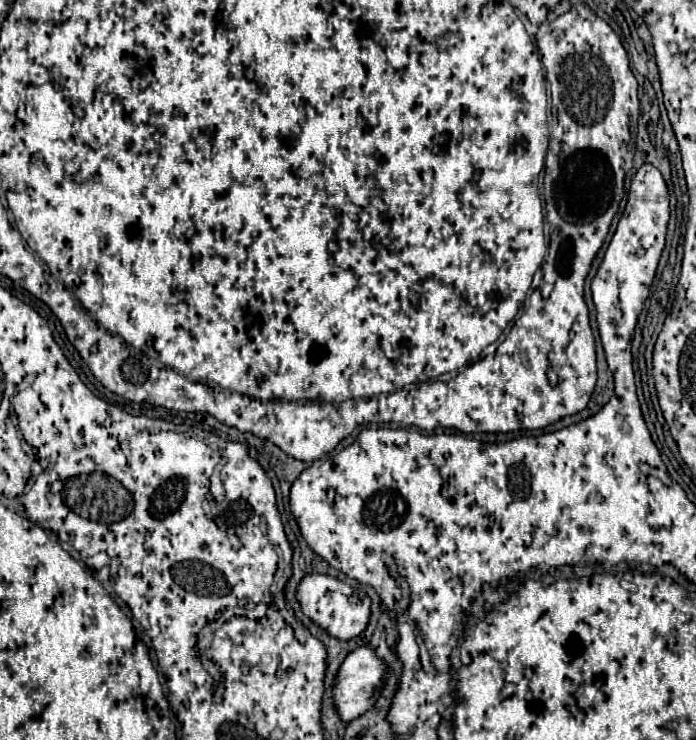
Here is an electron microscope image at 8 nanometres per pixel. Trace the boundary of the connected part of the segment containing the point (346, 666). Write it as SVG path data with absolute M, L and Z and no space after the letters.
M368 646L352 650L340 664L338 674L334 678L334 688L332 688L334 706L340 720L350 722L362 716L362 712L366 712L370 704L374 704L374 692L378 692L378 684L382 684L382 660L378 660L378 656L374 656L374 652Z

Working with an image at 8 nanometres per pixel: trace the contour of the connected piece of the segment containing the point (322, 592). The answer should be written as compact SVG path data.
M322 574L304 576L296 588L296 600L304 616L308 616L314 624L318 624L326 634L344 642L362 634L370 620L370 598L332 576Z

